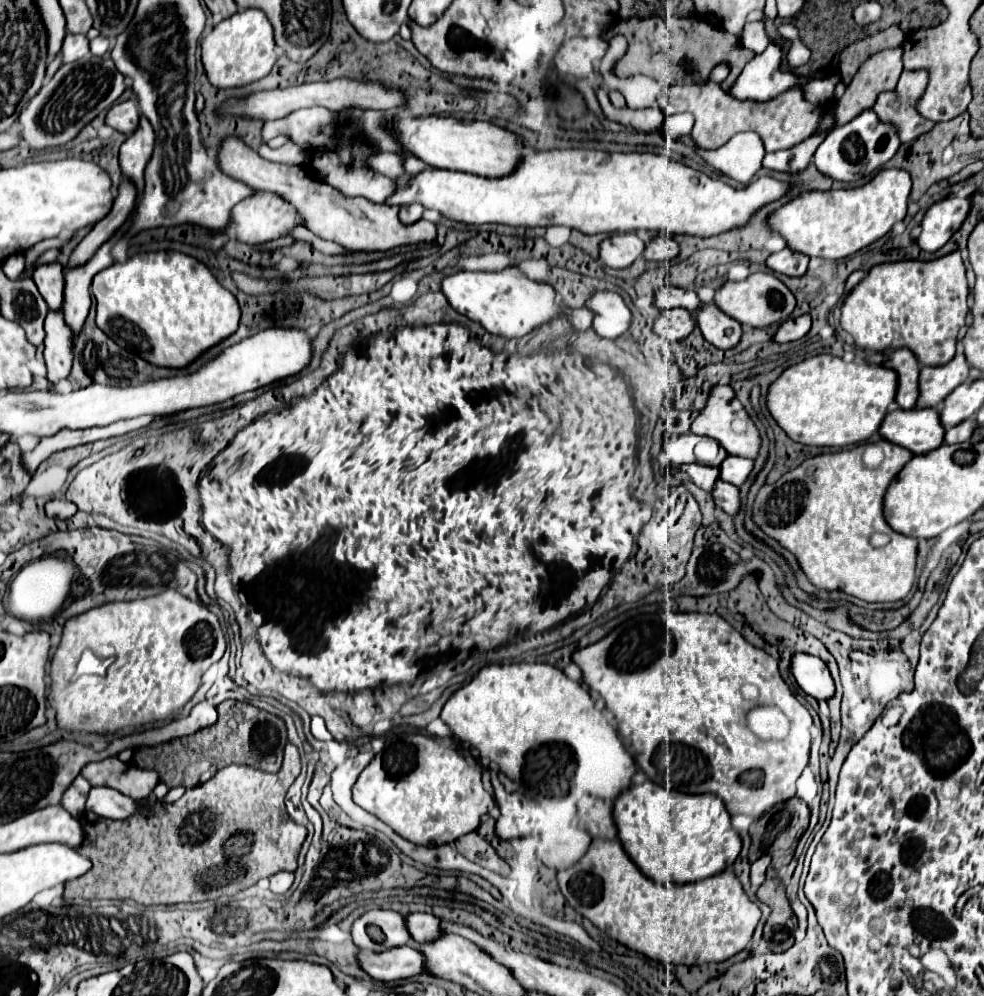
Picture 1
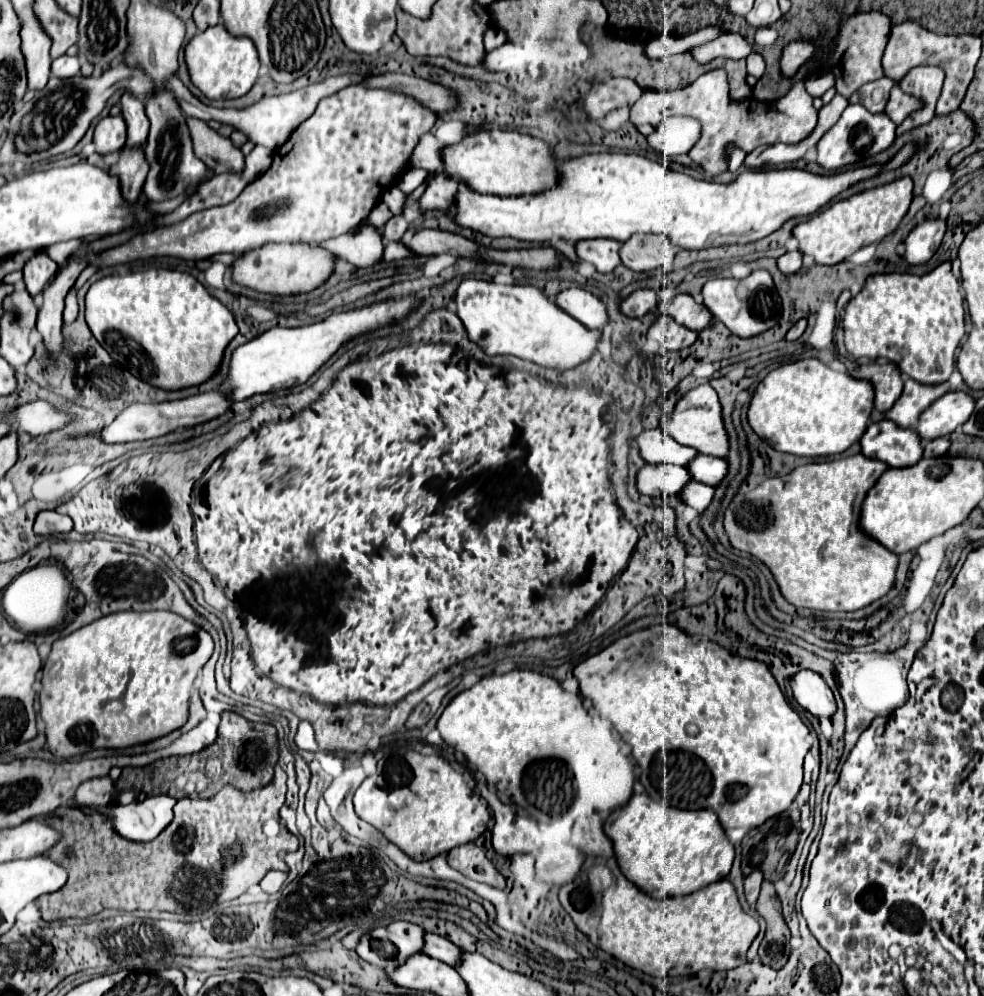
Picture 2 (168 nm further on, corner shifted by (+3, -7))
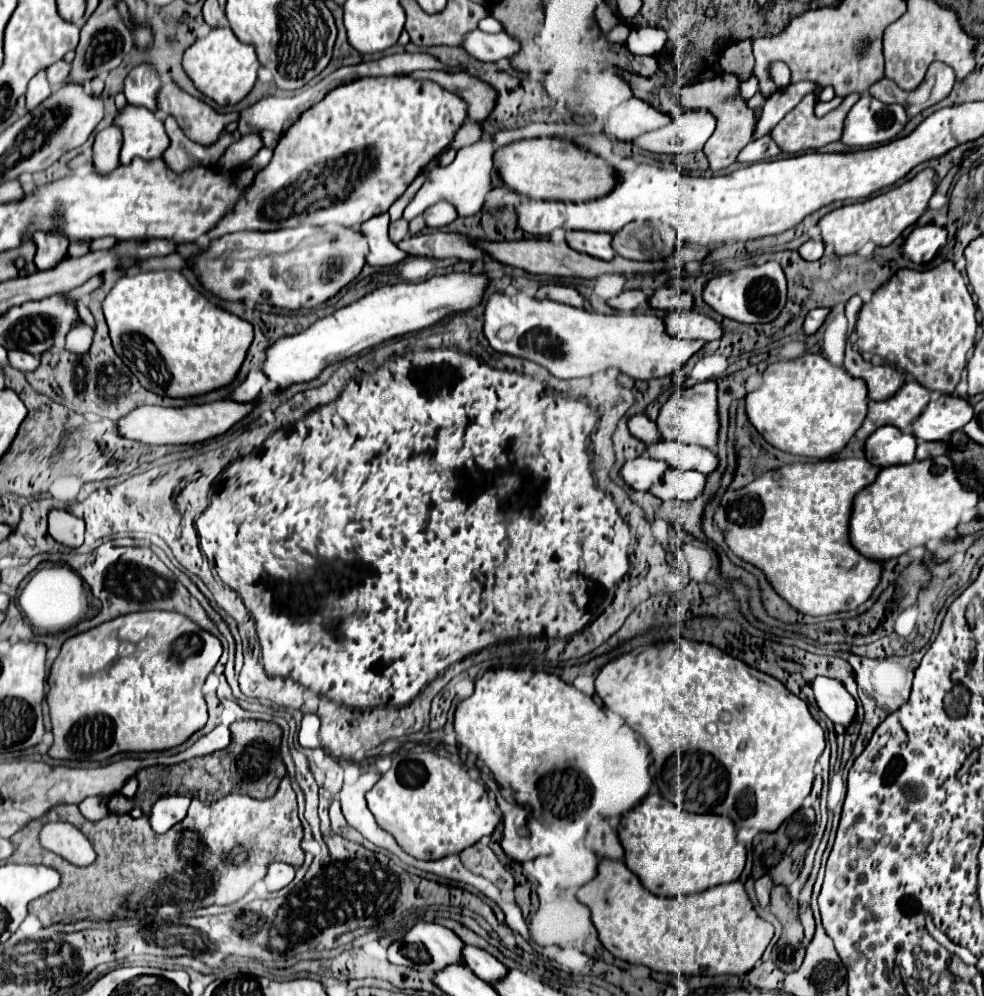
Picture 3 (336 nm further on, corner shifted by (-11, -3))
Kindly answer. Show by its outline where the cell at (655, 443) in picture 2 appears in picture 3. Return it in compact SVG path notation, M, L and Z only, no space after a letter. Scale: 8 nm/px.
M638 413L628 419L628 429L634 437L642 439L644 443L656 443L660 441L660 435L656 435L656 423L650 421L646 415Z

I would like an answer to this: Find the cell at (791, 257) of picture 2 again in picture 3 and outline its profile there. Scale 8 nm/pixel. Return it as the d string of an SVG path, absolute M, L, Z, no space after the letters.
M810 239L810 241L806 241L806 243L800 247L800 255L802 255L802 259L806 259L806 261L816 261L816 259L822 257L822 253L824 253L824 243L822 243L822 241Z

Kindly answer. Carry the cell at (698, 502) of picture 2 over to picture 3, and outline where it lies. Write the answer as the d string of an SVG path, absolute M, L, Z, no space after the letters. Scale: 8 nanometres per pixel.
M668 469L666 475L662 475L660 481L656 481L648 491L662 501L668 499L680 499L690 501L698 497L704 489L706 477L698 471L680 471L680 469Z

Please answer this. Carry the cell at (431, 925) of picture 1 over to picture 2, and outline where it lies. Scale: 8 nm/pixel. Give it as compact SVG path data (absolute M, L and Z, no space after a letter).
M426 933L426 935L424 935L422 953L428 955L428 957L434 957L434 959L438 959L438 961L444 961L444 963L448 963L448 965L454 965L454 963L458 963L458 955L462 953L462 949L456 947L454 943L450 943L448 939L440 937L440 935Z

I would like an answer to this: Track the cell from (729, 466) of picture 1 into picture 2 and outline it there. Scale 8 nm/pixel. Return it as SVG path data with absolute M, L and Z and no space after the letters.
M698 455L698 459L694 459L694 463L690 463L690 473L694 475L696 481L718 487L724 481L724 477L728 475L728 461L710 457L710 455Z

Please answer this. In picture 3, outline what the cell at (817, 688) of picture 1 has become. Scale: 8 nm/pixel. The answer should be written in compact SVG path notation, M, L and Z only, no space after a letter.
M816 677L812 683L816 703L826 713L826 717L836 723L848 727L856 717L856 701L846 691L846 687L830 677Z

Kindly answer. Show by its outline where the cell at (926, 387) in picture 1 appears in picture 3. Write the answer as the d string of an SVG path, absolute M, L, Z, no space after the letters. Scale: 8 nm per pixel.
M906 377L906 383L904 387L900 387L898 393L894 393L884 401L868 403L868 415L854 437L864 441L872 431L876 431L882 425L894 425L900 431L908 433L912 419L916 419L924 411L928 401L930 401L930 391L924 391L924 387L916 383L916 379L908 381Z

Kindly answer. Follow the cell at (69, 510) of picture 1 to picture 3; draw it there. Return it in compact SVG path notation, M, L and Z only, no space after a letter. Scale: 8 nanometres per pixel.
M52 511L48 515L48 533L66 547L80 547L84 541L84 521L68 511Z

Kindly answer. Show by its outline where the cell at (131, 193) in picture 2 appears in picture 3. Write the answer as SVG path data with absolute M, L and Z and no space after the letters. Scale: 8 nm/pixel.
M126 105L122 111L118 111L114 125L122 131L120 163L130 163L134 157L142 157L146 161L162 157L170 143L162 119L158 119L146 107Z

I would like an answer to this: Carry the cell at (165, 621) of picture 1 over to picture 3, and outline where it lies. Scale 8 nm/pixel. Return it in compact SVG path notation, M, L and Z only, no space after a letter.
M144 611L144 613L128 613L122 617L116 617L114 621L106 621L90 631L78 633L70 639L64 641L62 651L58 655L58 659L52 663L50 669L50 677L48 677L48 707L50 707L50 719L52 719L52 733L54 733L54 743L48 749L48 755L52 759L64 759L64 761L90 761L90 763L100 763L106 761L110 757L114 757L116 753L128 753L128 751L166 751L172 747L182 745L190 735L194 735L196 731L200 731L206 721L208 721L208 713L206 713L206 701L202 697L202 685L204 679L208 677L208 673L214 669L214 665L218 663L222 655L222 645L220 641L210 635L208 631L202 631L196 623L192 623L188 617L174 613L174 611Z

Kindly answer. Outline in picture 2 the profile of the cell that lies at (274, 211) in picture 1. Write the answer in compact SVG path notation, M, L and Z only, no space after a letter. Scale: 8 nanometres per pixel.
M350 85L326 99L322 99L322 103L318 103L318 109L314 111L314 115L310 119L306 119L306 123L302 123L294 135L290 135L290 139L274 153L274 161L272 161L272 167L260 175L258 179L254 179L252 183L246 185L246 189L228 205L222 205L222 207L210 207L210 209L204 209L204 211L198 211L198 213L192 213L188 219L176 223L176 225L170 225L170 227L158 227L158 229L152 229L148 233L140 233L140 235L134 235L128 243L120 245L120 247L112 247L112 249L106 249L102 251L100 255L92 255L90 257L90 263L94 265L116 265L116 263L128 263L128 261L134 261L134 259L148 259L148 257L156 257L156 255L170 255L170 257L182 257L182 259L208 259L208 257L214 257L218 253L244 253L244 251L250 251L250 249L258 249L266 243L318 243L318 241L324 241L324 239L332 239L332 237L338 237L354 227L358 227L362 223L362 219L366 219L366 215L372 211L372 207L380 201L382 193L386 191L384 185L390 185L394 183L394 179L402 173L404 165L406 165L406 159L410 157L412 149L416 147L420 135L424 131L430 131L430 127L434 125L436 121L436 113L432 111L426 111L426 107L422 107L418 101L412 101L410 97L406 95L398 95L394 91L386 91L386 89L366 89L366 87L358 87L358 85Z

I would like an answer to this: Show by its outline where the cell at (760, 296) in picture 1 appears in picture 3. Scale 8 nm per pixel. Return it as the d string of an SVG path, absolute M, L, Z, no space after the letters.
M776 261L764 265L742 267L732 273L724 273L706 283L702 299L720 315L740 323L770 323L786 305L786 277Z

